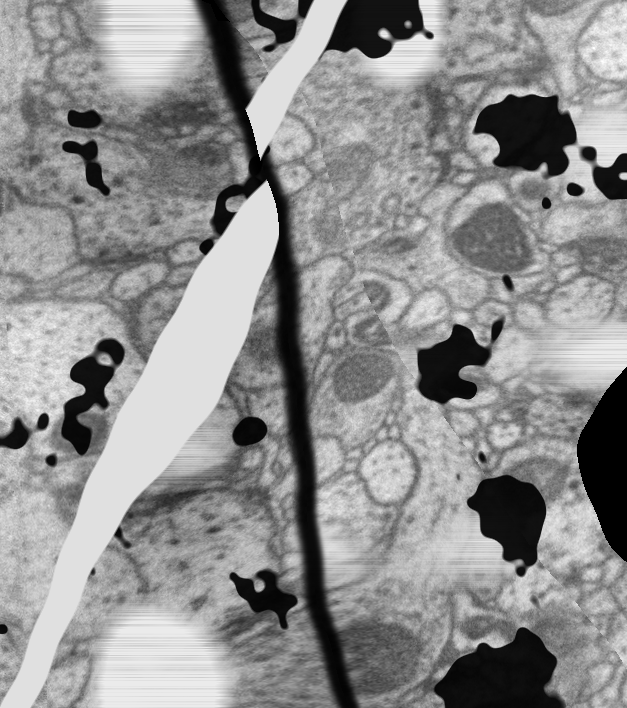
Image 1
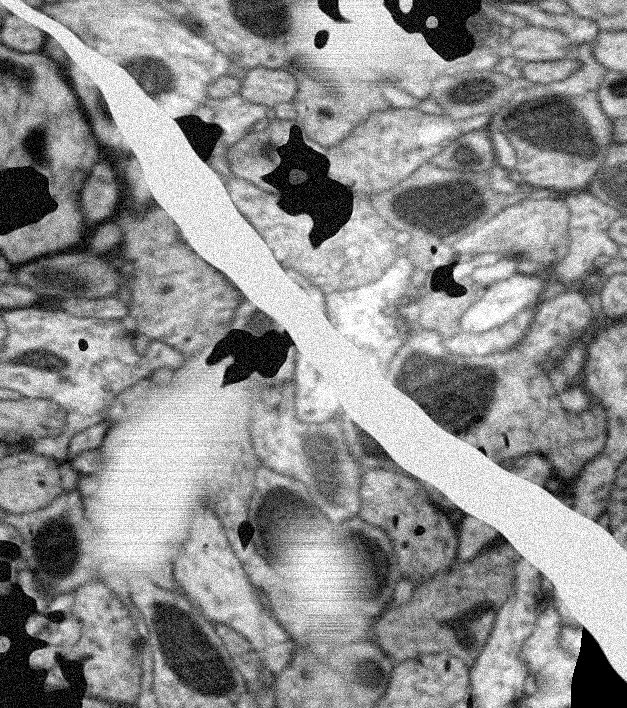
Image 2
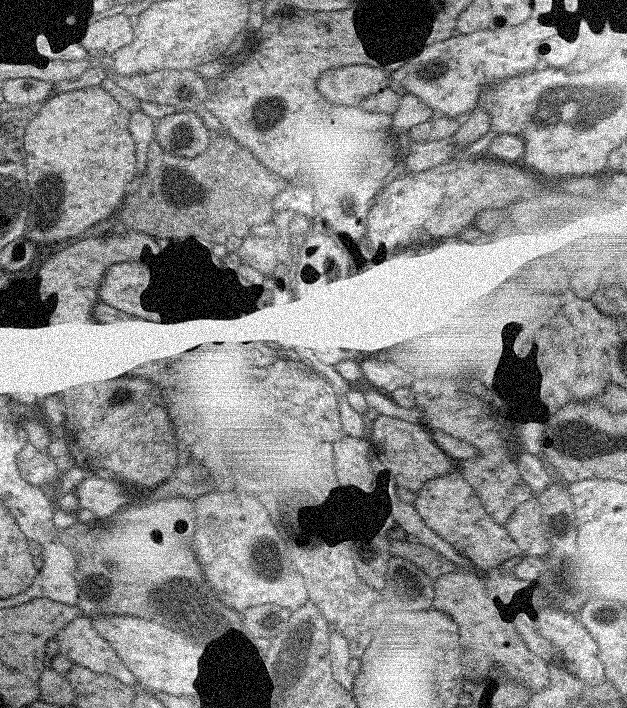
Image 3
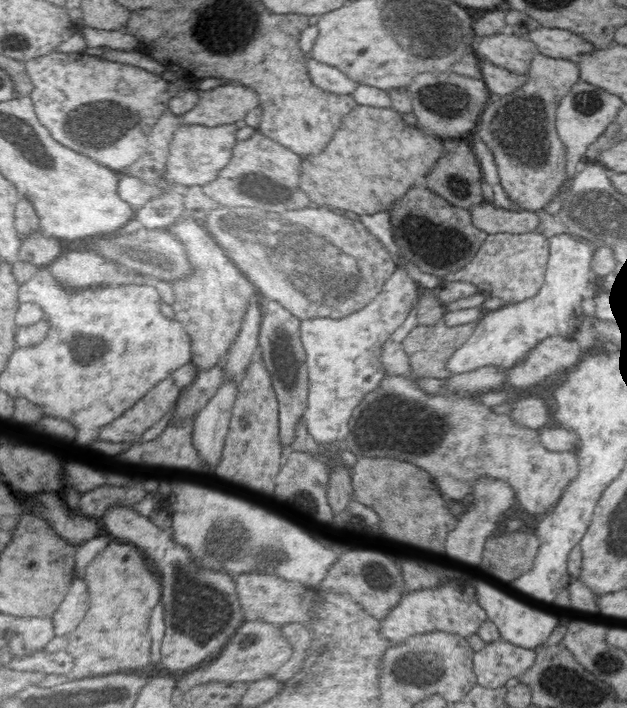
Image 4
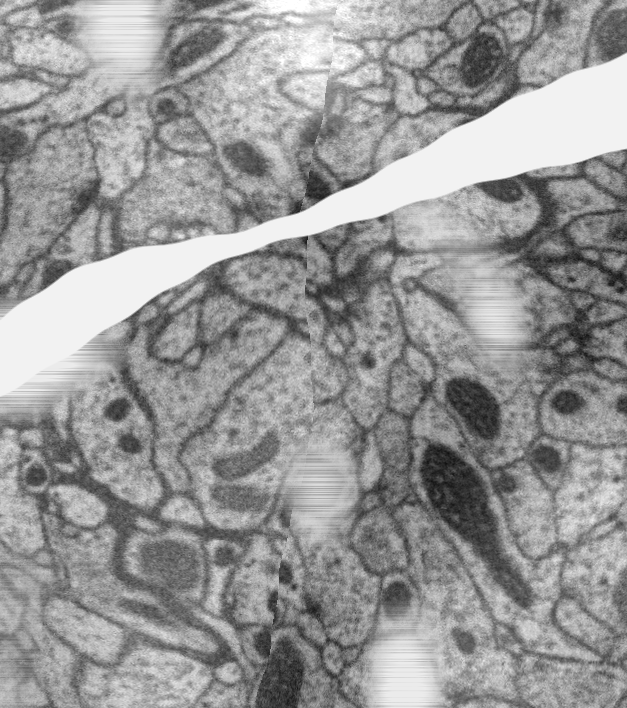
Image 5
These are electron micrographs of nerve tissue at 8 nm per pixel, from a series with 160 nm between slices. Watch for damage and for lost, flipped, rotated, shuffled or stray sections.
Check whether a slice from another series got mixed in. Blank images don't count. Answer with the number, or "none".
1

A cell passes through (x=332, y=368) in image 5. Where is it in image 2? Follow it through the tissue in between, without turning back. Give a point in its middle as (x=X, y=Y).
(x=313, y=456)

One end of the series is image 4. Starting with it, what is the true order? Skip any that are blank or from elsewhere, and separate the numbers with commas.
4, 2, 3, 5

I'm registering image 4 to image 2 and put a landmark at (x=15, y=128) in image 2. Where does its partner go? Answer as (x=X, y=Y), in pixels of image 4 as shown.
(x=17, y=153)

